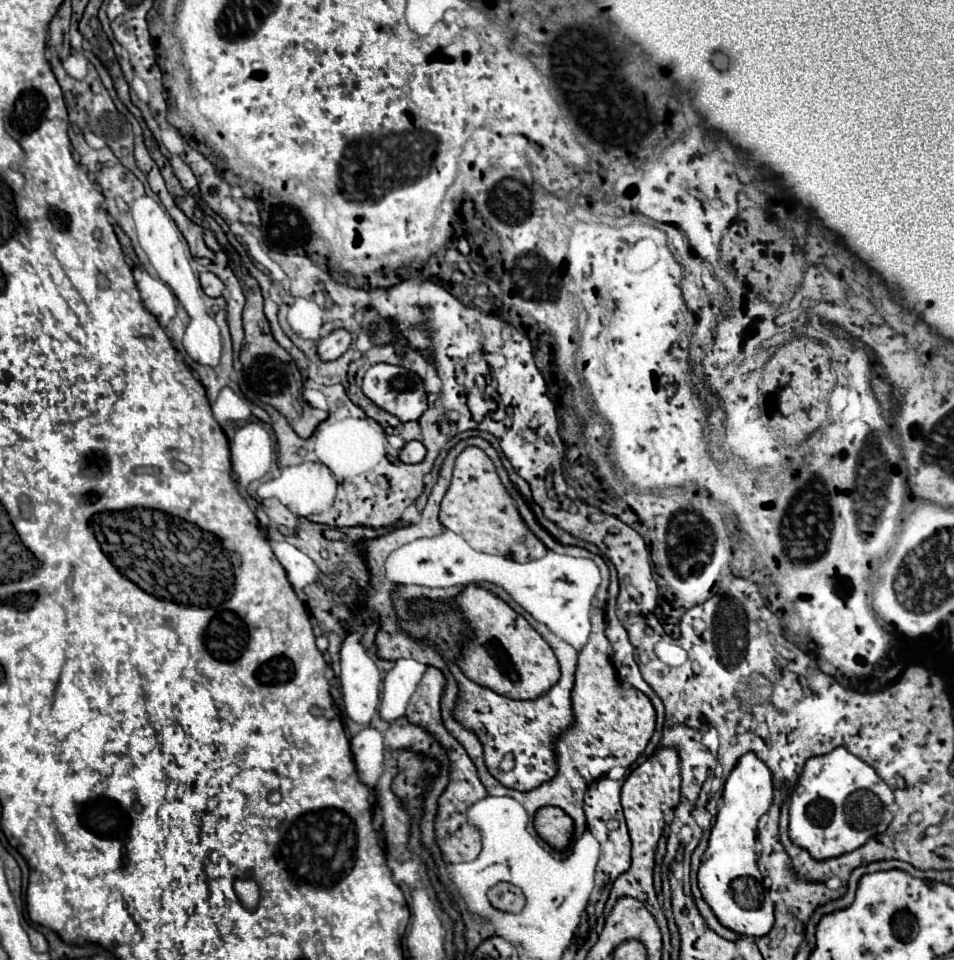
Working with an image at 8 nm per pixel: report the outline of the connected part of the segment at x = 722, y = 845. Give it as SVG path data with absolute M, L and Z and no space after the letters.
M757 754L739 758L729 778L725 780L723 804L711 828L709 846L701 858L699 890L703 900L711 906L717 920L743 936L767 936L773 928L773 902L765 894L763 876L757 868L755 832L757 820L769 810L773 802L773 774Z

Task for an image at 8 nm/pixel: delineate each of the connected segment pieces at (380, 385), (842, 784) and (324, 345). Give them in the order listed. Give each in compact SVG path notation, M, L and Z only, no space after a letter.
M375 364L375 366L371 366L367 370L365 378L363 378L363 392L379 408L397 416L401 422L417 420L427 410L427 390L425 390L421 376L417 376L411 370L405 370L403 366L395 366L395 364Z
M839 746L829 754L805 762L791 794L789 836L797 846L809 850L811 856L819 860L841 856L887 830L893 818L893 802L893 790L877 772L847 748Z
M333 330L329 336L321 338L317 344L317 352L321 360L335 360L347 352L351 344L351 334L347 330Z

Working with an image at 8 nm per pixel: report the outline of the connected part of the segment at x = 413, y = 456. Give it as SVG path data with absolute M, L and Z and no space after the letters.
M413 440L413 442L407 442L407 444L403 446L399 458L401 458L401 462L405 462L405 464L417 464L417 462L421 462L421 460L425 458L425 452L427 452L425 446L423 446L421 442Z

